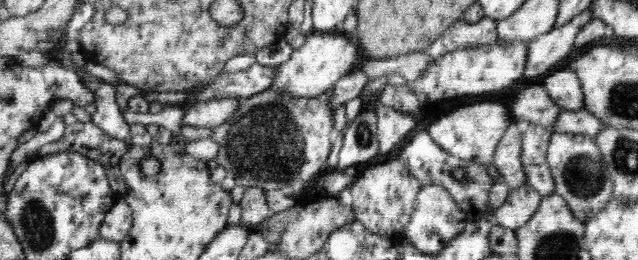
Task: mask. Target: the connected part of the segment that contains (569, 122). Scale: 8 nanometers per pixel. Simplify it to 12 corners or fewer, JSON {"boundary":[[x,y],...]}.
{"boundary":[[584,108],[563,109],[553,134],[593,138],[606,126]]}

